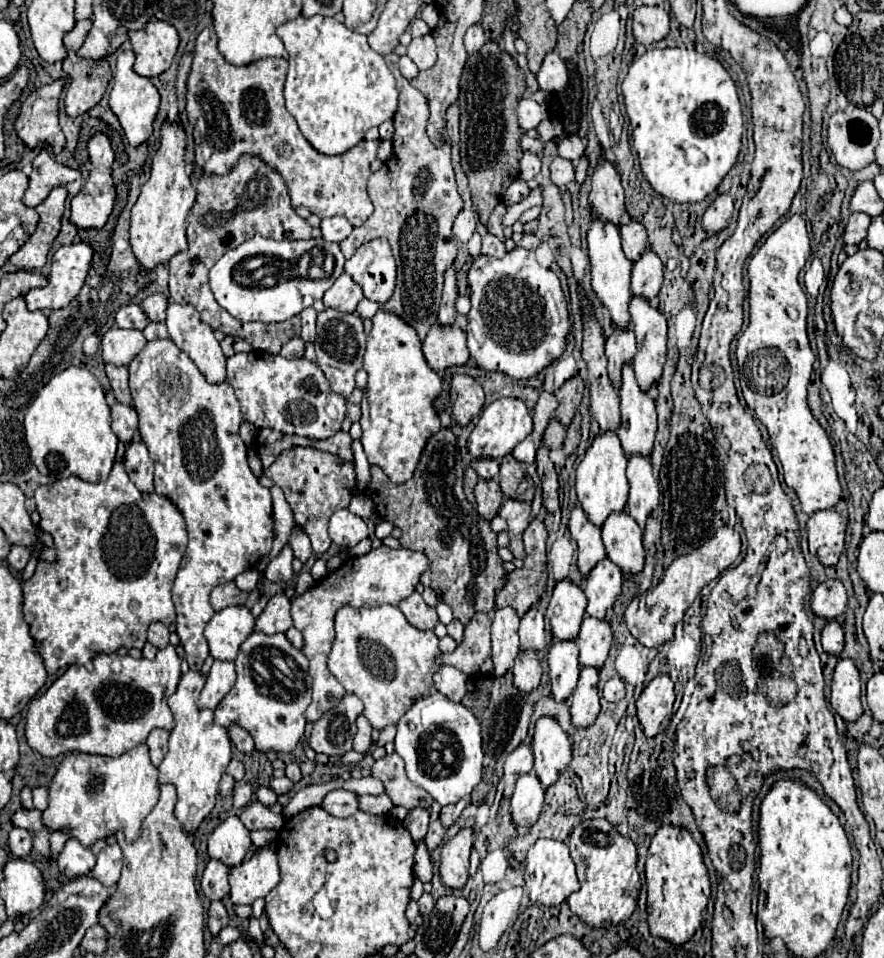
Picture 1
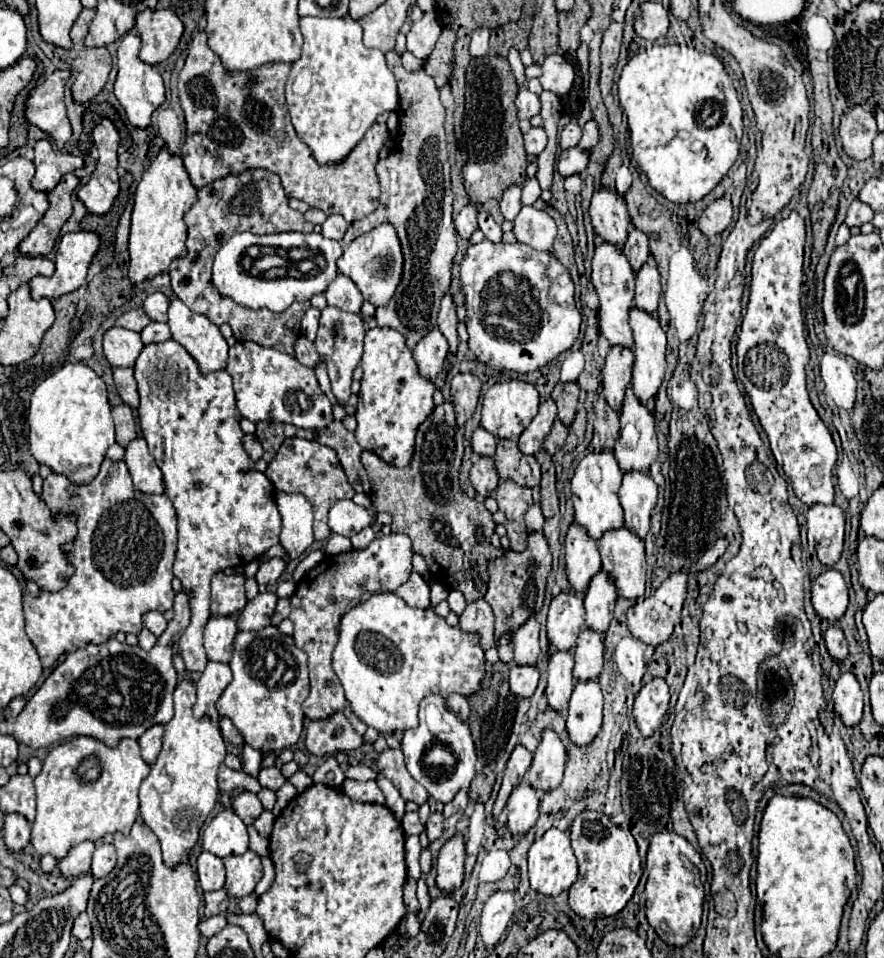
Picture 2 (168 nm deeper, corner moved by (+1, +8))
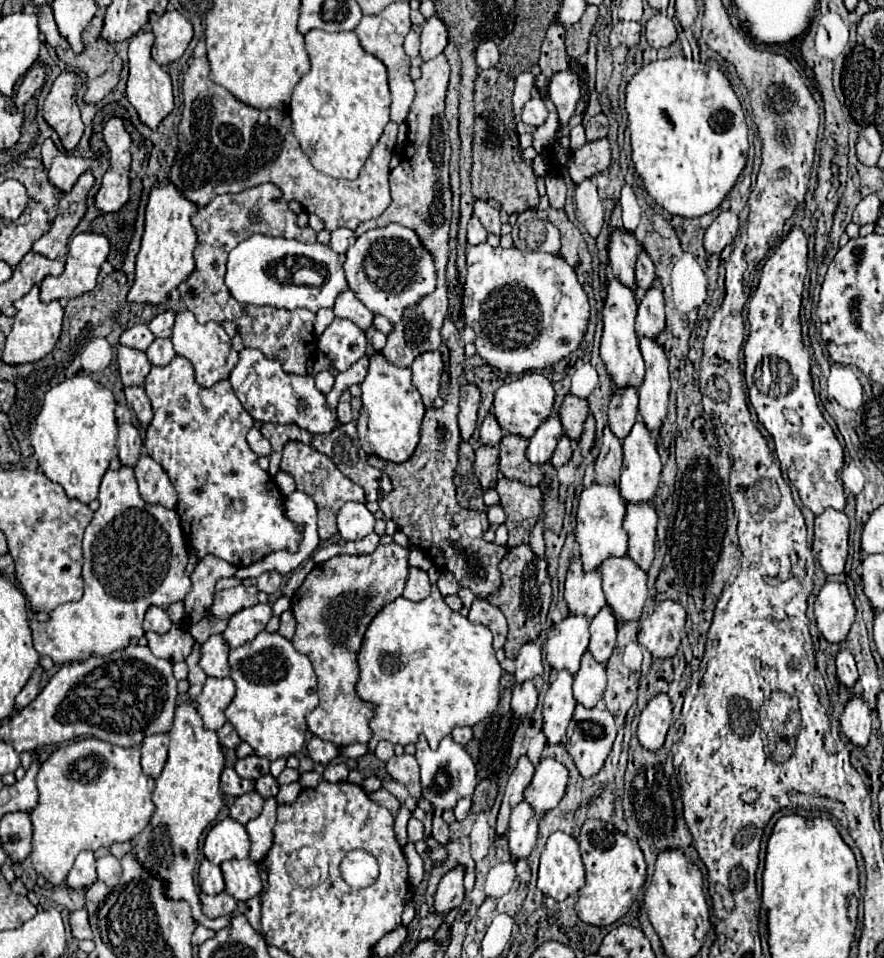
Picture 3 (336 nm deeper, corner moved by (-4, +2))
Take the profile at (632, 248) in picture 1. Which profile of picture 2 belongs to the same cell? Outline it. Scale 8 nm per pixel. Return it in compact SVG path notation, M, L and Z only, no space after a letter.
M630 228L628 232L628 240L622 246L622 252L626 254L626 258L630 260L634 270L640 270L640 266L648 260L650 250L648 250L648 236L638 230L638 228Z

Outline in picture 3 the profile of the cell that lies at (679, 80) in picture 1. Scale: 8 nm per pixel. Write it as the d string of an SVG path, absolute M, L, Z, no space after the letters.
M676 18L674 24L678 31L677 39L669 47L658 50L667 51L667 58L643 66L625 90L625 108L631 132L631 162L643 180L647 194L663 210L681 218L699 218L717 210L741 176L749 150L747 124L741 102L727 76L721 70L701 64L700 57L692 55L691 46Z

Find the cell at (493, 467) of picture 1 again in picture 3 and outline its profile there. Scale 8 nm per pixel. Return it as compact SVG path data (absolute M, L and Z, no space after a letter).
M487 414L487 418L483 420L483 424L479 428L479 436L481 436L481 442L489 444L489 446L497 446L501 442L503 430L493 414Z

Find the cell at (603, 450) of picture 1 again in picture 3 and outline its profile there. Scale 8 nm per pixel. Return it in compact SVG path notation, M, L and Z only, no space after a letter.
M593 484L581 492L575 538L581 548L581 564L585 572L597 570L609 556L627 554L627 536L623 530L623 520L625 520L625 500L621 498L617 486Z

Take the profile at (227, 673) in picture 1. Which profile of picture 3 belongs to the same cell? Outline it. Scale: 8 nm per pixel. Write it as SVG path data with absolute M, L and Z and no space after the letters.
M207 678L203 692L197 698L197 712L203 718L207 730L219 730L227 718L225 708L235 696L235 684L231 678Z

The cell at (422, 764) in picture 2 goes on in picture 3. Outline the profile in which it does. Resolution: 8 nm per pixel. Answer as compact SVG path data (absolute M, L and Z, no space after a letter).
M445 736L437 750L429 748L429 744L425 742L425 738L421 738L417 742L417 754L415 754L419 766L421 766L421 786L423 786L423 798L429 800L435 808L455 808L459 798L465 796L473 796L473 790L477 786L477 770L475 764L471 760L471 756L467 754L465 746L453 742L449 736Z

